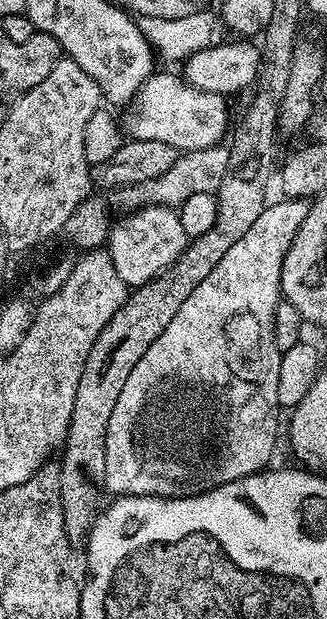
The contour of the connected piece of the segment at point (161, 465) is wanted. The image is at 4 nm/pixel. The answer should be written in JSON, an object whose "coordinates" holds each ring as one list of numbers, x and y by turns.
{"coordinates":[[278,198,278,203,270,202,263,209,255,223,235,245,228,249,210,274,196,286,195,291,183,302,171,323,155,341,151,342,143,357,135,363,128,374,123,389,120,390,119,401,112,410,111,421,107,424,106,457,104,490,110,496,122,495,158,495,164,499,181,499,185,495,202,495,205,491,213,491,219,485,227,485,231,481,239,481,243,477,253,475,257,471,266,470,273,459,273,450,277,447,277,422,281,419,283,408,279,401,279,361,281,352,273,340,275,329,275,309,282,302,281,274,283,273,283,257,287,257,287,249,291,249,291,241,295,241,295,233,303,225,303,219,309,212,309,203,303,199]]}

